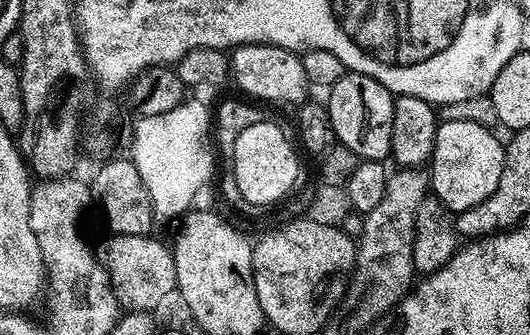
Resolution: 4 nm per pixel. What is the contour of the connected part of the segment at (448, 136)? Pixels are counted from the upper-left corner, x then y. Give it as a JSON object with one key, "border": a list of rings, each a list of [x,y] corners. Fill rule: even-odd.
{"border":[[[445,119],[437,128],[431,156],[431,191],[456,213],[472,211],[502,186],[501,166],[505,163],[505,151],[493,134],[488,127],[458,119]]]}

